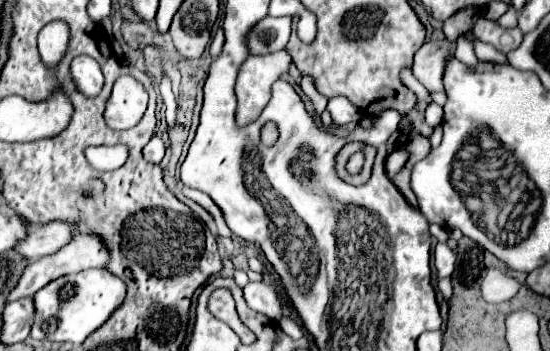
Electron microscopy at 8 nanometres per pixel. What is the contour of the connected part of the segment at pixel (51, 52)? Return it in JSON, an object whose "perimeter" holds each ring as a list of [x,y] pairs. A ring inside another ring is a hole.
{"perimeter":[[[51,22],[39,32],[39,52],[45,64],[55,66],[69,44],[69,26],[63,22]]]}

